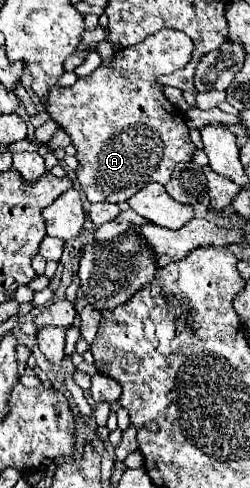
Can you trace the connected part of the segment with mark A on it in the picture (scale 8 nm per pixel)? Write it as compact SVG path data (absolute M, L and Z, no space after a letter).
M161 29L139 45L121 49L113 55L109 65L99 65L91 75L79 77L75 85L55 85L49 89L43 105L47 113L71 135L77 149L77 159L81 163L77 169L77 179L91 203L123 203L147 183L157 181L165 185L177 163L191 161L195 145L189 139L189 129L181 113L165 99L163 85L159 83L159 75L183 69L191 59L191 51L193 43L185 33Z

